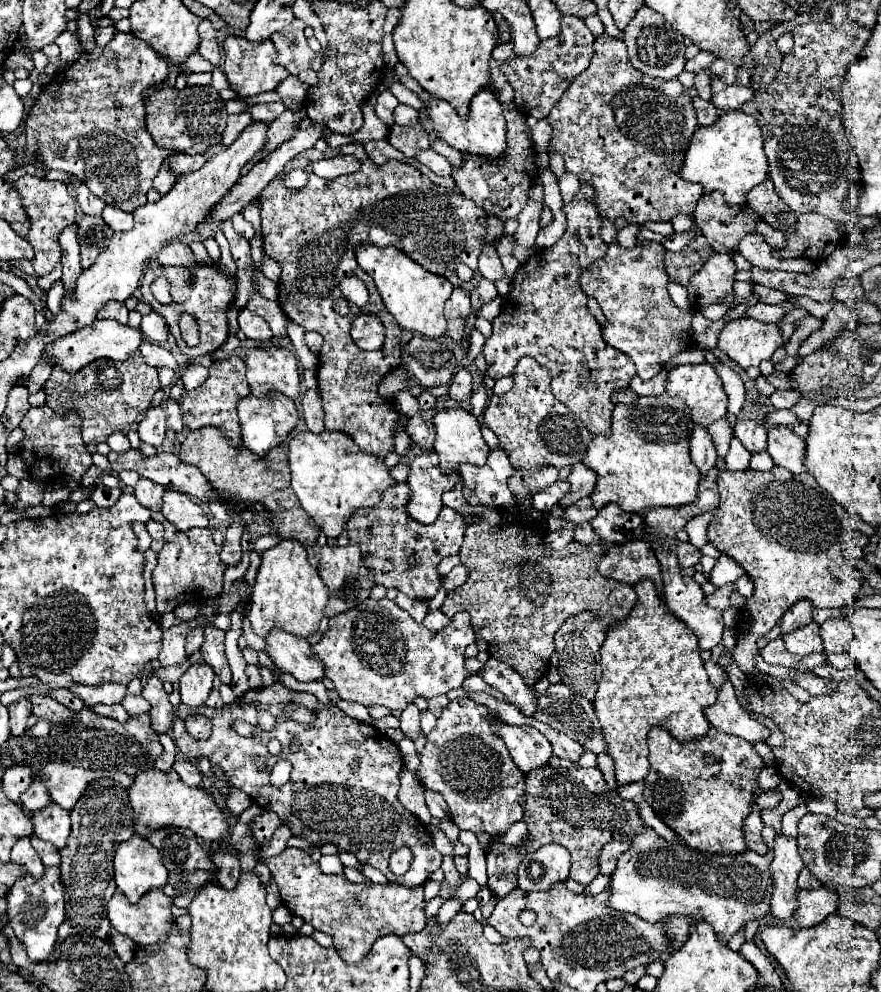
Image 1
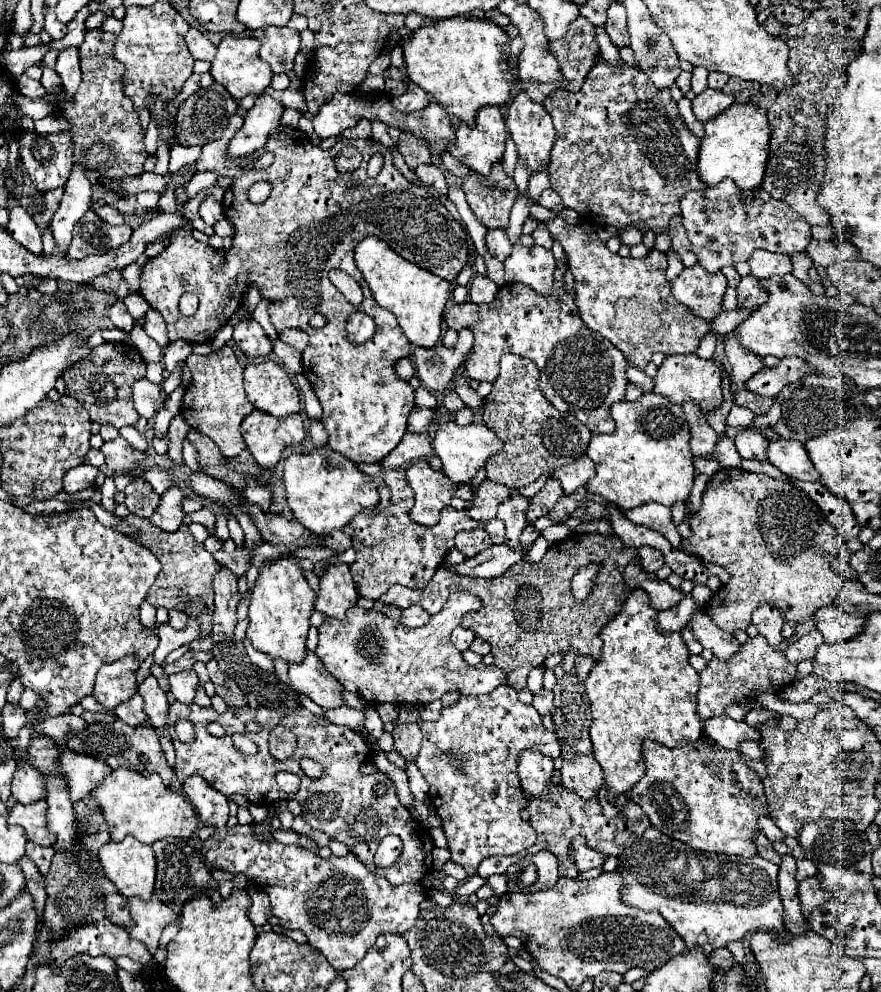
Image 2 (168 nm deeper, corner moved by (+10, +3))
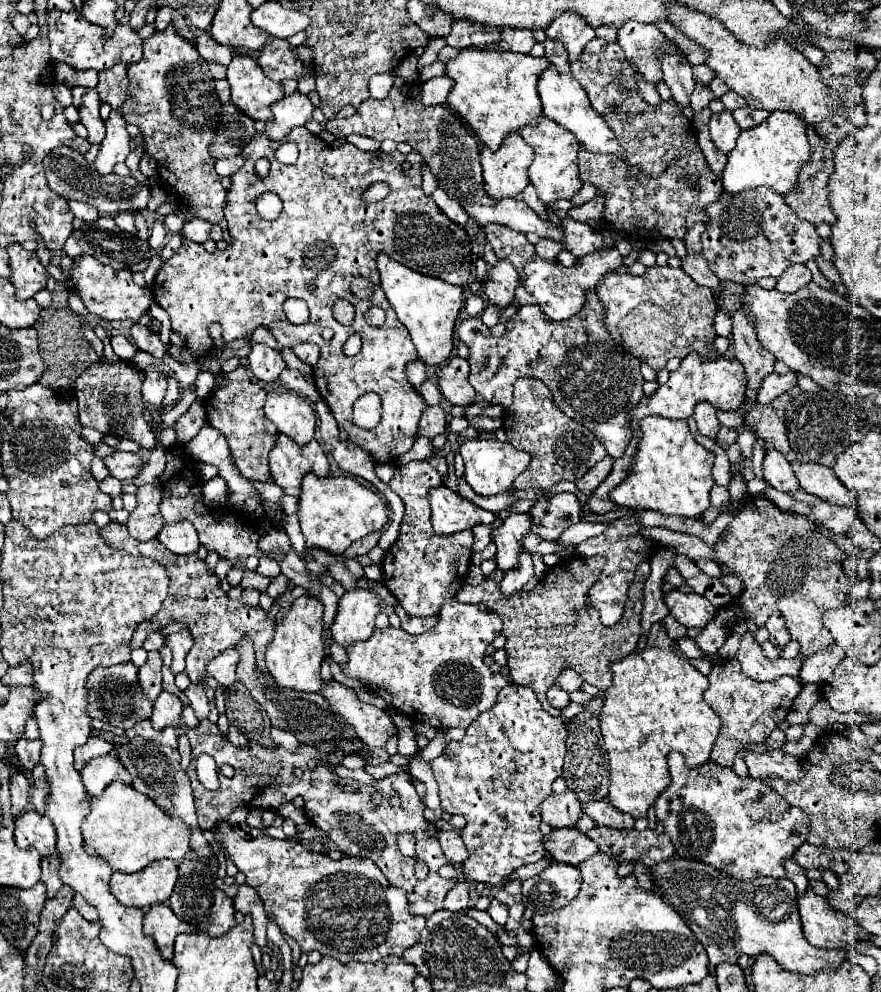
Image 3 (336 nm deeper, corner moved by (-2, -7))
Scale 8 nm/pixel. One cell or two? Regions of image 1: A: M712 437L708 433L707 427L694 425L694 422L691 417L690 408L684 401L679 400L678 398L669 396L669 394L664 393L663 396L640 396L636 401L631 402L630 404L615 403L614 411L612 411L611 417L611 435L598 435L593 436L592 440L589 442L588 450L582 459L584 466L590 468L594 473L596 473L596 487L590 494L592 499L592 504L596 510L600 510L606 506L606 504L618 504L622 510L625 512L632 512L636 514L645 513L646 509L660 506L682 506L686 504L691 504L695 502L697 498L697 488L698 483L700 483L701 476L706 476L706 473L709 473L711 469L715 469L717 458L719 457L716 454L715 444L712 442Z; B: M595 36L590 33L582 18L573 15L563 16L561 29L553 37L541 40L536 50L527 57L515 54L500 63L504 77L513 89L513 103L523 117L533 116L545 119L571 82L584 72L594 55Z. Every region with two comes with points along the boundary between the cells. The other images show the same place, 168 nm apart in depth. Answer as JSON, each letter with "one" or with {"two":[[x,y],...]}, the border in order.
{"A":{"two":[[695,425],[688,441],[688,453],[692,463],[701,475]]},"B":"one"}

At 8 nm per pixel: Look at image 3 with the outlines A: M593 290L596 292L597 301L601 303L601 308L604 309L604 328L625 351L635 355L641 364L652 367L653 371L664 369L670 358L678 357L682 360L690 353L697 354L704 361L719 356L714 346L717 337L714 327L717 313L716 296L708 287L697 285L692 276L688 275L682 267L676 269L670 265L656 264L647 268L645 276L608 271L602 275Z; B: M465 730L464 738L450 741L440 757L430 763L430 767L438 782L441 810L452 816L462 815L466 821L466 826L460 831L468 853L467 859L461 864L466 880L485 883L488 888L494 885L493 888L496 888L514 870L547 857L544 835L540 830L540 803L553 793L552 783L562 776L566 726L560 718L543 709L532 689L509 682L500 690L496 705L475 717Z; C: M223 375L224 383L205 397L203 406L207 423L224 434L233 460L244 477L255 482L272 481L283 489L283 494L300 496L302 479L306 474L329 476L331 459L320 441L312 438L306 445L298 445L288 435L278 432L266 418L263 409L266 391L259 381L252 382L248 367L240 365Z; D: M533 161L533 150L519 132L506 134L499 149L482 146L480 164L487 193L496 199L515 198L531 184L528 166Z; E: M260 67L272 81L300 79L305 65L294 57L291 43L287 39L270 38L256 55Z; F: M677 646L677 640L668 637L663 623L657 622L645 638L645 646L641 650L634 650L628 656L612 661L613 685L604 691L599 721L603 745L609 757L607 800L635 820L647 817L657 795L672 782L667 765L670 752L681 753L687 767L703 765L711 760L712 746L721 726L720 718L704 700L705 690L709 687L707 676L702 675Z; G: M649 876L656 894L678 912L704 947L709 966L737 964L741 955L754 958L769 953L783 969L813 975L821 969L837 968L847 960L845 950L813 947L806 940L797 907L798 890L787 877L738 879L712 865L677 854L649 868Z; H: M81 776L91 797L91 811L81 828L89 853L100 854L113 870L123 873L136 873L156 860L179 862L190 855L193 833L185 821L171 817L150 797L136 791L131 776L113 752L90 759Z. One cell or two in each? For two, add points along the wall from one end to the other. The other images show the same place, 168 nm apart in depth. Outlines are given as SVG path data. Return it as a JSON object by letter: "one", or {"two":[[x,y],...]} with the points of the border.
{"A":"one","B":"one","C":{"two":[[279,432],[275,435],[273,445],[268,454],[268,471],[271,480]]},"D":"one","E":"one","F":"one","G":"one","H":{"two":[[130,784],[114,779],[99,796],[91,798]]}}

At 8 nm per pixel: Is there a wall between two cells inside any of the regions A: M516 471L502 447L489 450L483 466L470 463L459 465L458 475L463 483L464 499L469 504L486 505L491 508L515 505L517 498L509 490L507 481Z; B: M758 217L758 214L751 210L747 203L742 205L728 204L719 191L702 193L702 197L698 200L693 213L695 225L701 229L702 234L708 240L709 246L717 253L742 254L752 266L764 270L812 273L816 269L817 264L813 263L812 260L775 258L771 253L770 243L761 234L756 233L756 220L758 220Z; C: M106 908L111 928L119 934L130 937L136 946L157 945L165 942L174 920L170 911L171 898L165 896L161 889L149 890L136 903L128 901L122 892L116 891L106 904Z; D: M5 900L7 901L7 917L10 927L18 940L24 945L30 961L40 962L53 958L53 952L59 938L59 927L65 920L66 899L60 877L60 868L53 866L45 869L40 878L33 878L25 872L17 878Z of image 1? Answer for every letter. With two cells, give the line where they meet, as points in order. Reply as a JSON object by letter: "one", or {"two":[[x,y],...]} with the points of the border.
{"A":"one","B":{"two":[[755,233],[747,233],[737,243],[737,252]]},"C":"one","D":"one"}

